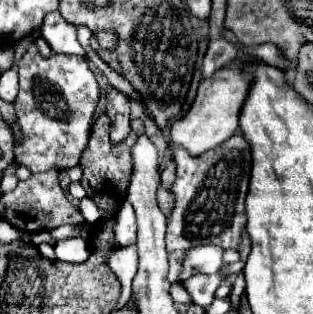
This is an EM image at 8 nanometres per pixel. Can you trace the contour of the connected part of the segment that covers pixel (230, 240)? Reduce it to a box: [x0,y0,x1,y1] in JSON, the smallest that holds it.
[166,133,250,283]

